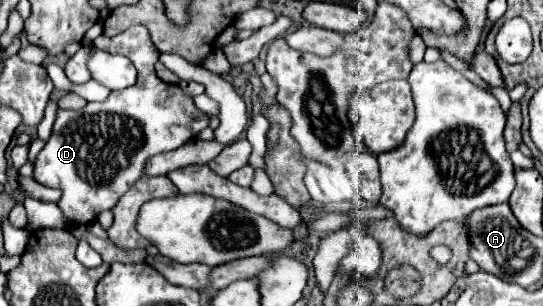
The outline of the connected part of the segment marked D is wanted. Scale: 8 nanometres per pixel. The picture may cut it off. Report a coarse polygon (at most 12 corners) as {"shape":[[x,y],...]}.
{"shape":[[144,26],[100,50],[136,84],[58,110],[36,182],[76,188],[76,224],[112,210],[154,154],[210,124],[156,76]]}

